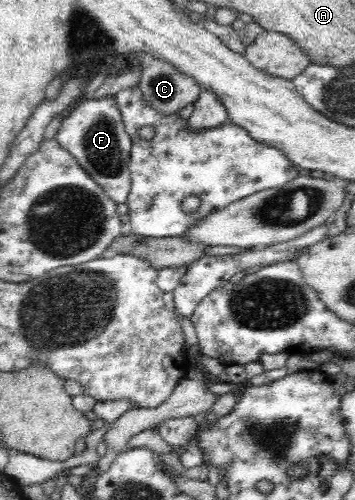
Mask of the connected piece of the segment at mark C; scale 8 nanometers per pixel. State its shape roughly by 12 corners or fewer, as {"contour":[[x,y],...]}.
{"contour":[[169,62],[144,64],[138,87],[163,116],[194,103],[193,78]]}

